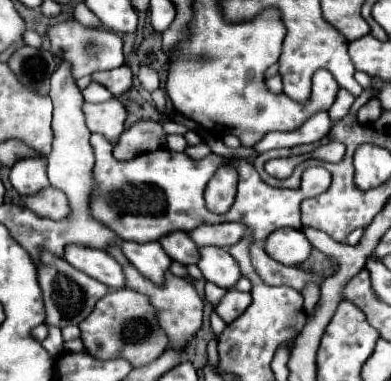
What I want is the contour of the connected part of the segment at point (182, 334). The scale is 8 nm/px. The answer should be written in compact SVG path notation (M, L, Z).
M114 246L108 250L122 266L124 266L124 272L126 272L126 286L136 290L136 292L142 292L150 298L150 302L158 308L158 320L160 320L160 326L166 328L164 332L168 334L170 338L170 346L172 348L184 348L186 346L186 340L190 336L196 334L196 330L202 326L202 308L204 308L204 302L202 298L196 294L194 286L190 284L190 280L186 278L178 278L174 274L166 274L166 284L164 286L156 286L154 282L146 280L132 264L128 264L126 256L122 254L120 246Z

